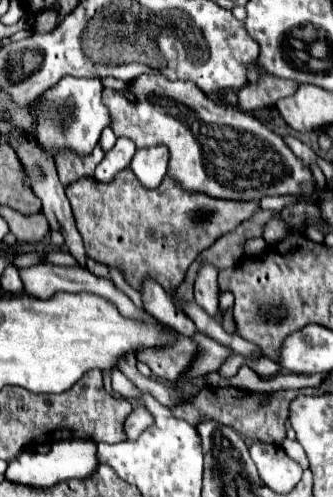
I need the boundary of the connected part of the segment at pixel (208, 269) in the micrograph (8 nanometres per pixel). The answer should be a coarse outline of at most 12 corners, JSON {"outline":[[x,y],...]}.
{"outline":[[202,265],[194,301],[218,317],[218,269]]}

